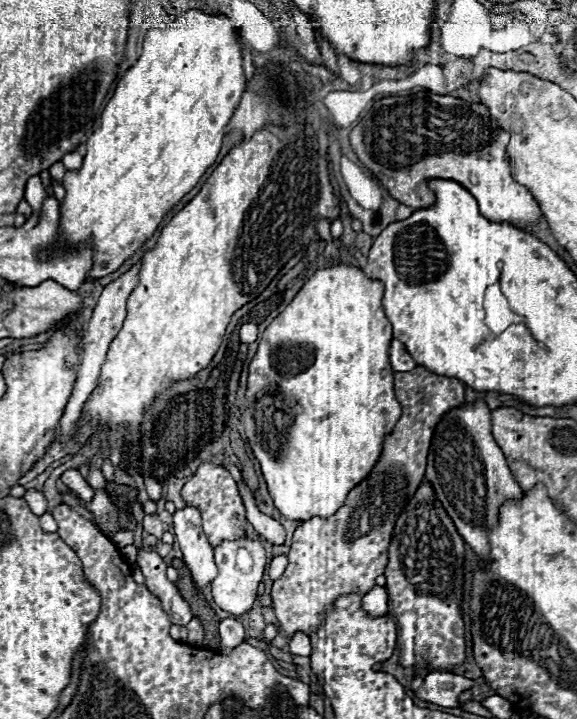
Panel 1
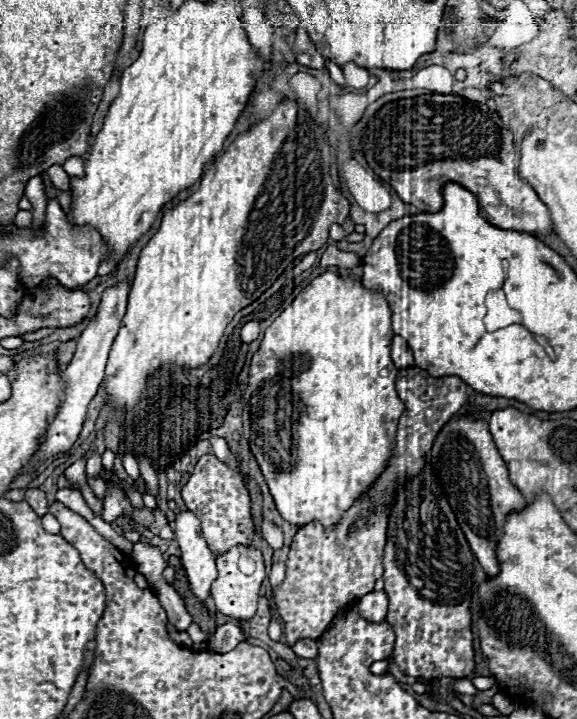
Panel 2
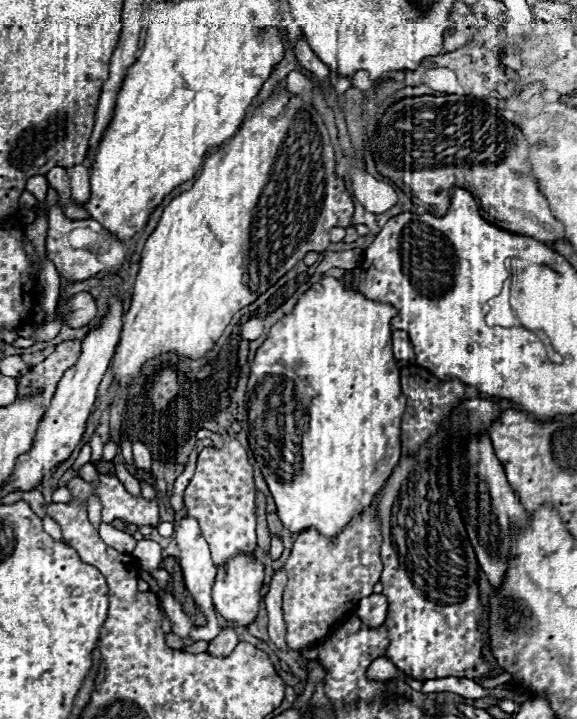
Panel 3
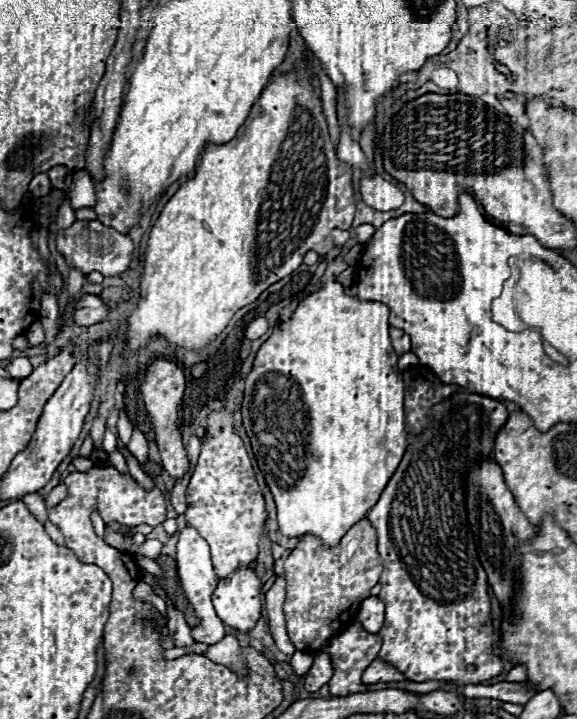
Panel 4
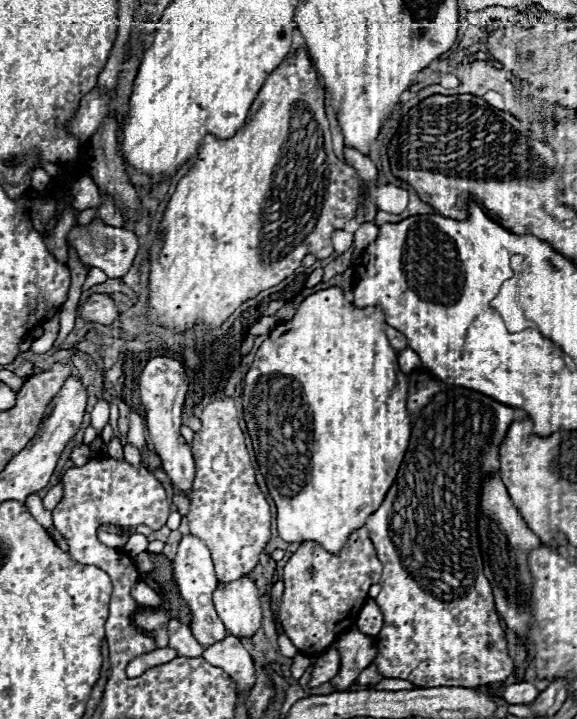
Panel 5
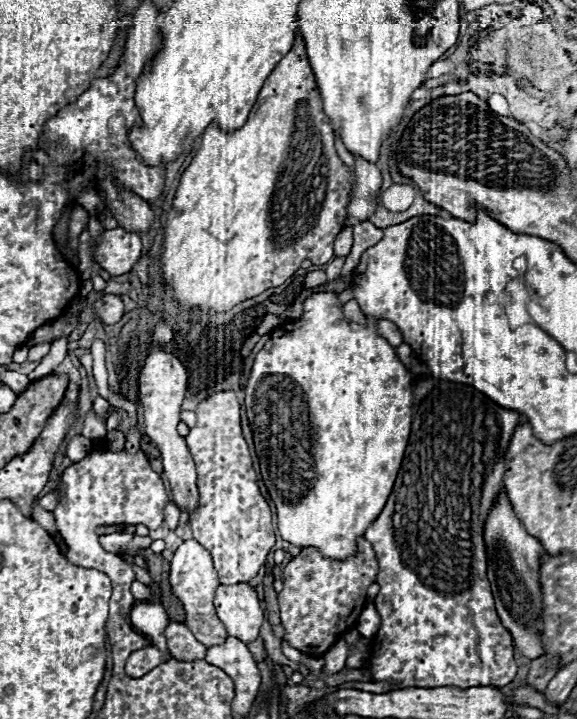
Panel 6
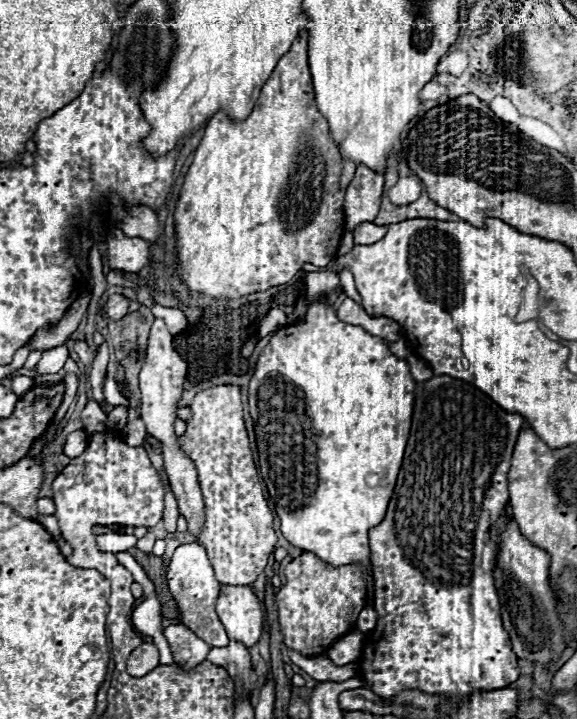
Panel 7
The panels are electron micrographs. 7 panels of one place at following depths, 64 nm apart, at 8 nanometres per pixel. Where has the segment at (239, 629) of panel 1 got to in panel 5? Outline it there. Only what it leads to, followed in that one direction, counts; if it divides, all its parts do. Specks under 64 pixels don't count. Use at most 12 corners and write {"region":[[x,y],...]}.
{"region":[[236,636],[208,646],[206,662],[222,668],[238,692],[250,692],[256,670]]}

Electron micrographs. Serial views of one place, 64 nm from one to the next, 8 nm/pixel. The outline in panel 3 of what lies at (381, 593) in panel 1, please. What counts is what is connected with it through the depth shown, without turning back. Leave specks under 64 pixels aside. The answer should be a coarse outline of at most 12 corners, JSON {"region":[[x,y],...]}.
{"region":[[382,594],[360,600],[356,614],[370,628],[380,628],[388,602]]}

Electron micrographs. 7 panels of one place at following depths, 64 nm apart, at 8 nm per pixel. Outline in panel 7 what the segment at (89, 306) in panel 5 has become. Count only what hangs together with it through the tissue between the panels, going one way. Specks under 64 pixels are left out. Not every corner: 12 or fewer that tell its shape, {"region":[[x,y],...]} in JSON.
{"region":[[122,294],[110,296],[104,312],[110,320],[128,314],[130,300]]}

